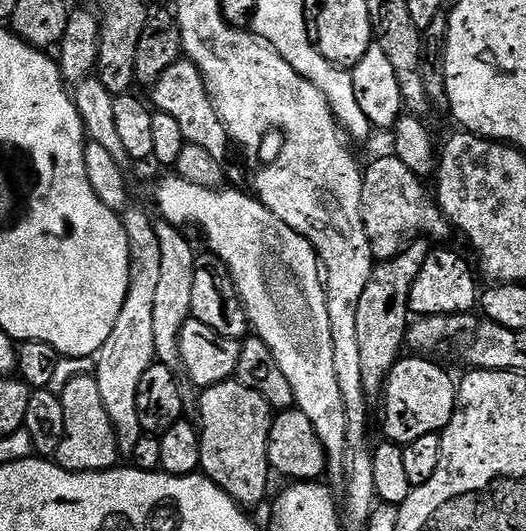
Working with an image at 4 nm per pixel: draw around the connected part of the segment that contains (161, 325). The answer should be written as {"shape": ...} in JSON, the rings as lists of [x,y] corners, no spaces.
{"shape":[[[160,223],[155,226],[158,246],[160,247],[160,282],[155,296],[155,358],[164,365],[171,367],[180,363],[179,333],[183,324],[191,316],[192,287],[198,276],[194,251],[179,228]]]}

